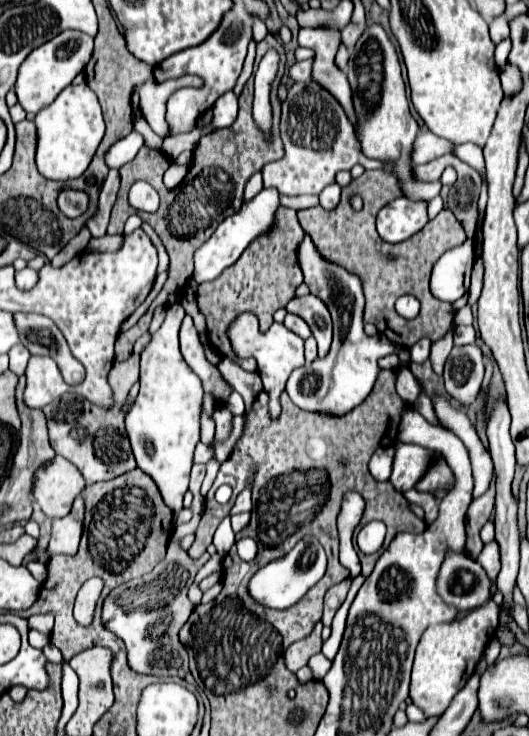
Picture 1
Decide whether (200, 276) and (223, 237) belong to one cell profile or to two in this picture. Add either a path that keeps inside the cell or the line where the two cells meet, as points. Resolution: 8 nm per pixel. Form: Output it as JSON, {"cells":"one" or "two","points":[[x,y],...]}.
{"cells":"one","points":[[208,255]]}

